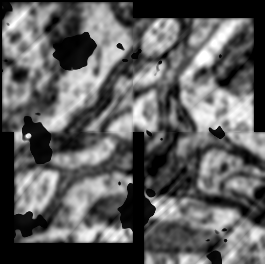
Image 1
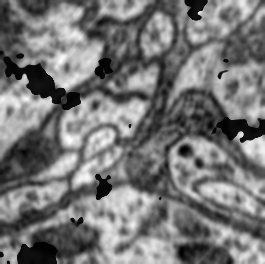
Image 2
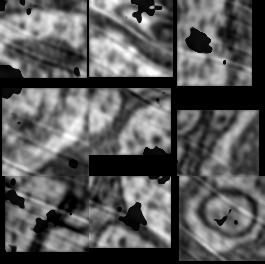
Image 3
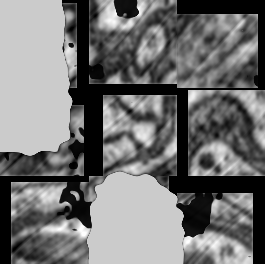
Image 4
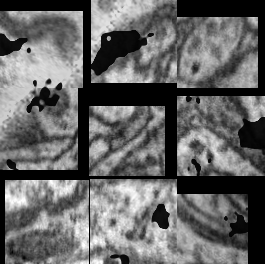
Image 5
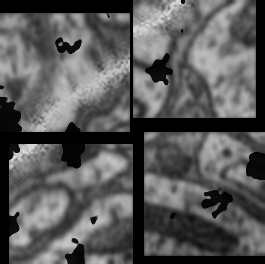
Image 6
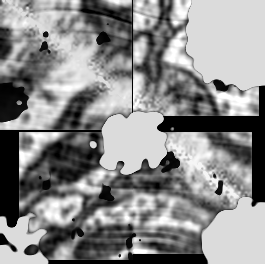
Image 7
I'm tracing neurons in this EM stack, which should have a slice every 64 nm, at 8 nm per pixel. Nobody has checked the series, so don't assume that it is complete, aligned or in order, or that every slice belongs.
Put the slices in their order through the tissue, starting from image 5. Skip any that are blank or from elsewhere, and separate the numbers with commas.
5, 4, 2, 7, 6, 1, 3

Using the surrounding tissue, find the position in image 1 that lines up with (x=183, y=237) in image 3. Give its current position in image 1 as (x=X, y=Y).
(x=102, y=134)

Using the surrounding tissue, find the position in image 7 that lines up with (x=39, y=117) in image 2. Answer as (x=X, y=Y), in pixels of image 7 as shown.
(x=40, y=119)

